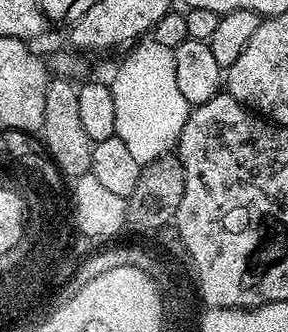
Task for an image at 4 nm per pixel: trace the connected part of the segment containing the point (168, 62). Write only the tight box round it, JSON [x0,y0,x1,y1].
[112,37,192,164]

